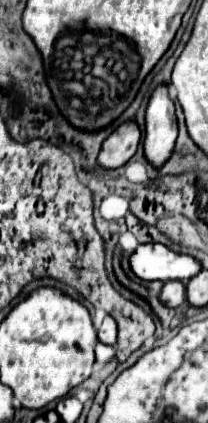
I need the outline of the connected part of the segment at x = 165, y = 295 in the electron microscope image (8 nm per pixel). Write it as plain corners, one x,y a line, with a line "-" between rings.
178,280
164,282
162,292
160,292
160,302
164,302
164,306
178,308
184,300
186,300
186,286
182,282

